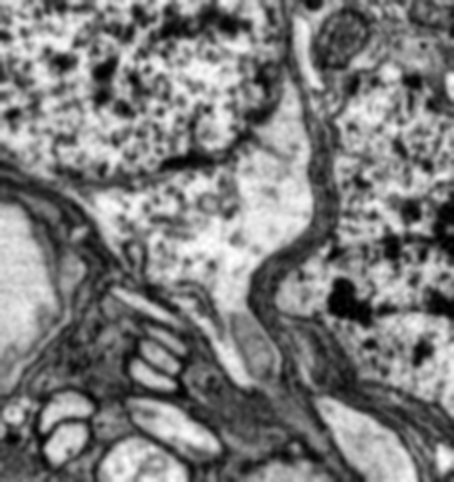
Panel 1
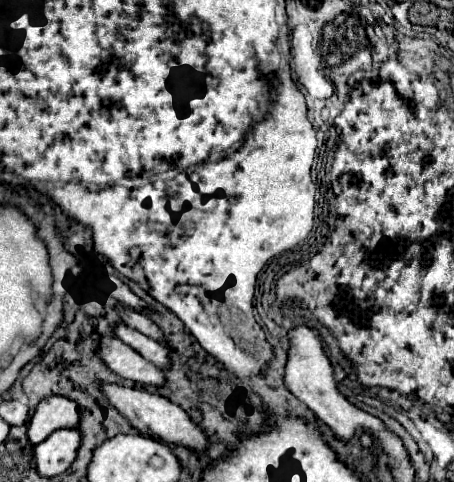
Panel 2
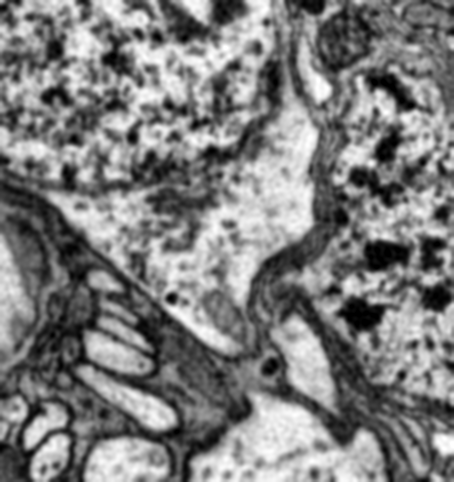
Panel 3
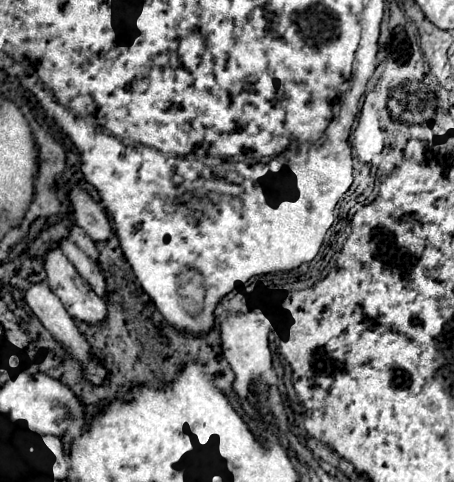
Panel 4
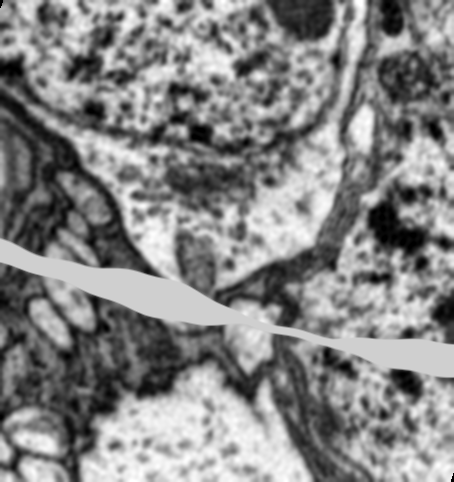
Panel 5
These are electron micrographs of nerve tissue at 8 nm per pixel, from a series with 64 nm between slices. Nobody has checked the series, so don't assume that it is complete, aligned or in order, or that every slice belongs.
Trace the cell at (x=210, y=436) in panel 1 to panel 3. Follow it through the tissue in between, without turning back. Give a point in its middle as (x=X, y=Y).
(x=154, y=414)

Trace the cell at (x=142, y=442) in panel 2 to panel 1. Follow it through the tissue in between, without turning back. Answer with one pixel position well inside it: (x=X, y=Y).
(x=134, y=466)

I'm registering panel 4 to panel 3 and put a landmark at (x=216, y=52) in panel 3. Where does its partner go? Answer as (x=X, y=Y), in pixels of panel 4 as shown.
(x=291, y=63)

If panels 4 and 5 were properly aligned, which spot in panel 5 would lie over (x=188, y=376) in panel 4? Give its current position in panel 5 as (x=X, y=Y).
(x=195, y=391)

